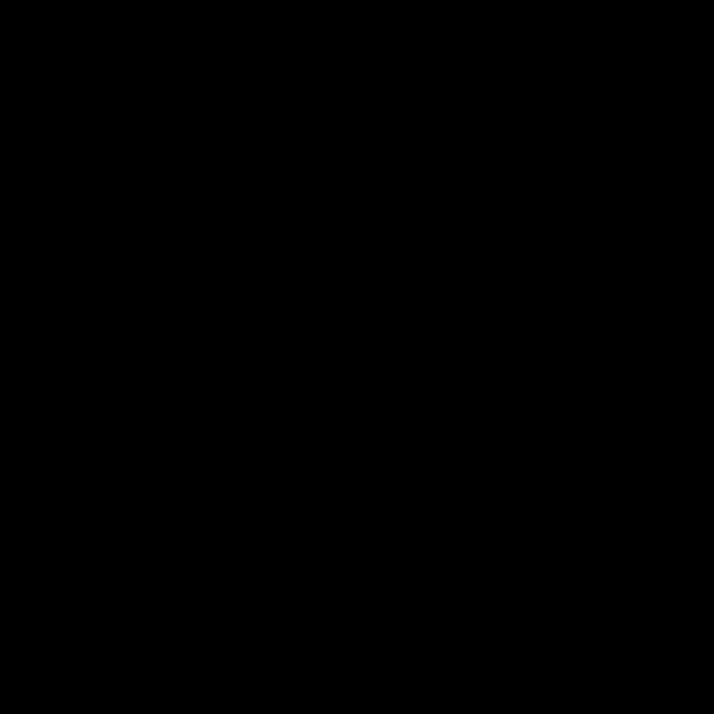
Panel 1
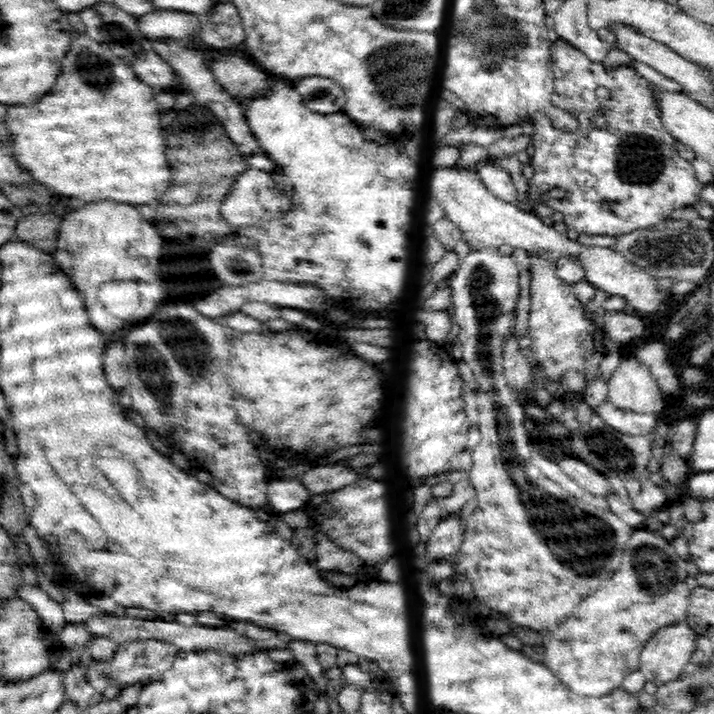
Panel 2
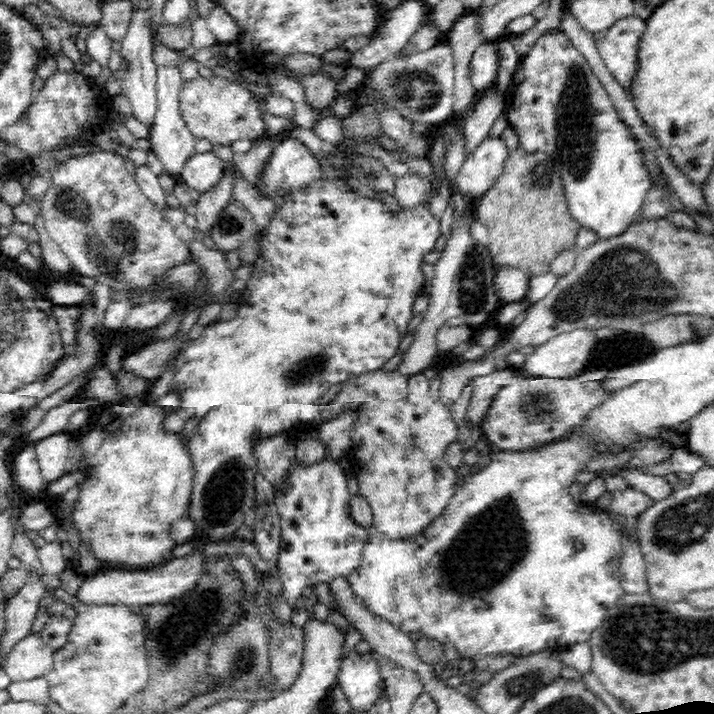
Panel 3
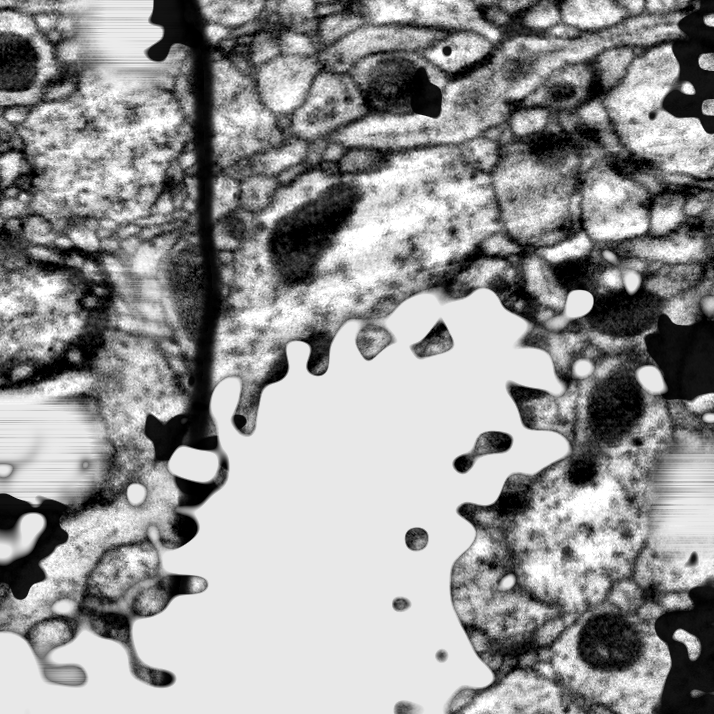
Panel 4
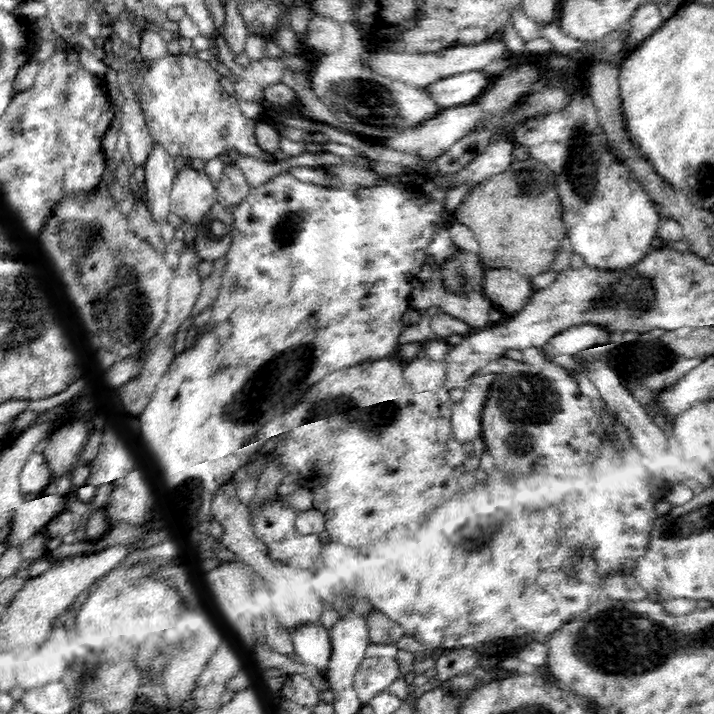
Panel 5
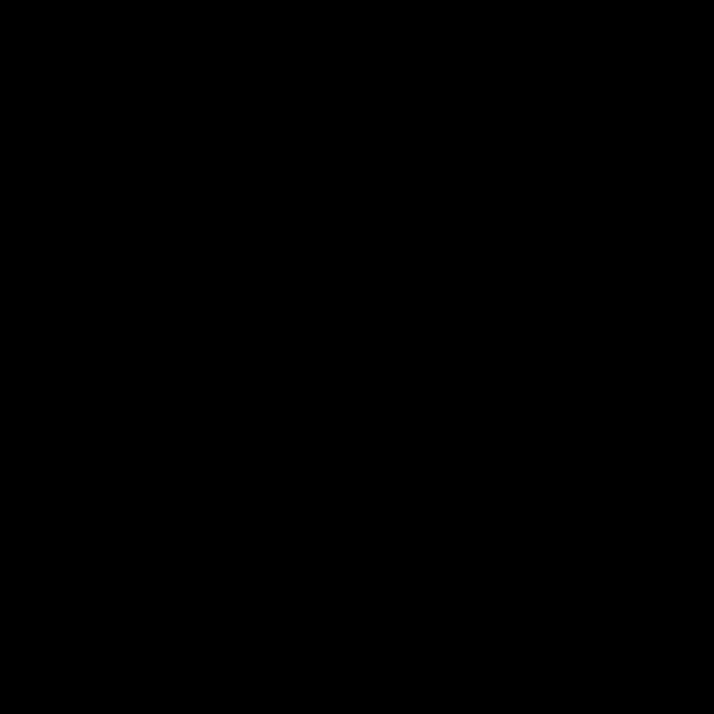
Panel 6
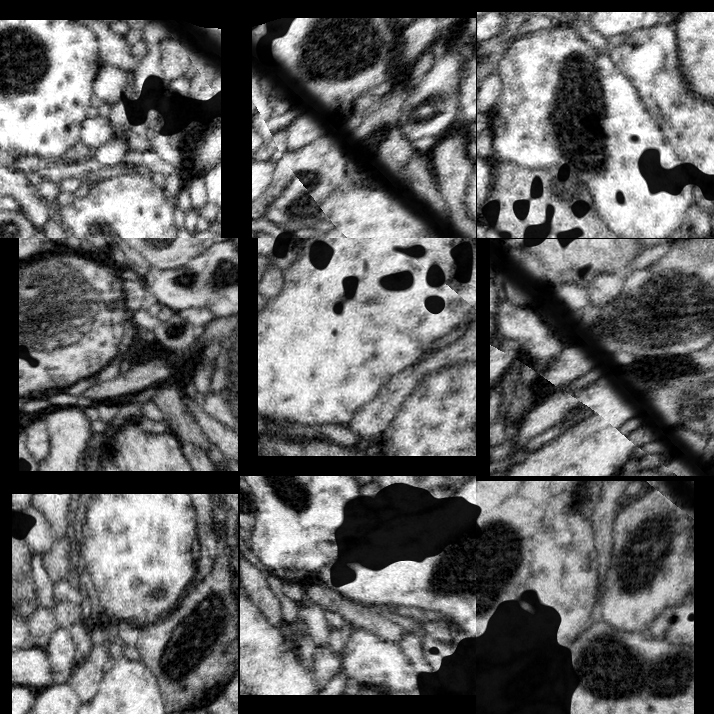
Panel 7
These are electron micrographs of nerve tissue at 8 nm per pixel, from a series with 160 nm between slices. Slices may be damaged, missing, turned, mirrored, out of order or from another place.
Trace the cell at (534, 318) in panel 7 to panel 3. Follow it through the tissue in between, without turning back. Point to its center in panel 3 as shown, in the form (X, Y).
(512, 426)

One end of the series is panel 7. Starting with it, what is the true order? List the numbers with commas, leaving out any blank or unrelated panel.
7, 3, 5, 4, 2

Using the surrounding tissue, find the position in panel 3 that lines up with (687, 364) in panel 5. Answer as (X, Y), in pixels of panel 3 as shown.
(660, 344)

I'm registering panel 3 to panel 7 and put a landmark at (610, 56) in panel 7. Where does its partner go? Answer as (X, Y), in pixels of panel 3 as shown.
(599, 60)

